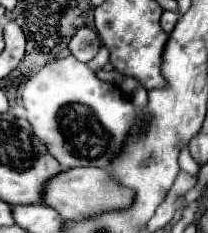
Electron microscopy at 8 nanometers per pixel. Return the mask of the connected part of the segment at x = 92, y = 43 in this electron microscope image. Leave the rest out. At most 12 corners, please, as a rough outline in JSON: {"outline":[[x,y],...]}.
{"outline":[[79,28],[69,50],[79,62],[93,60],[101,40],[93,28]]}

